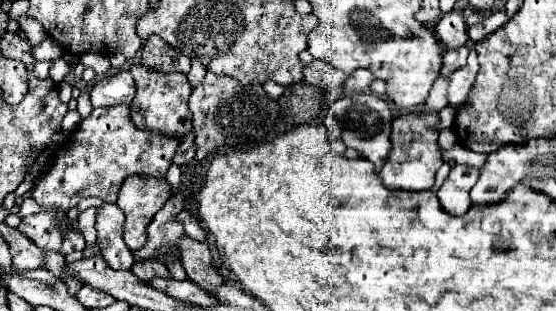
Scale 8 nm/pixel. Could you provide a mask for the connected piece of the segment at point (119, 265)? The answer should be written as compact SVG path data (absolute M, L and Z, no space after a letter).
M102 204L96 214L98 242L102 244L102 258L114 270L130 270L134 256L122 238L124 212L116 204Z

